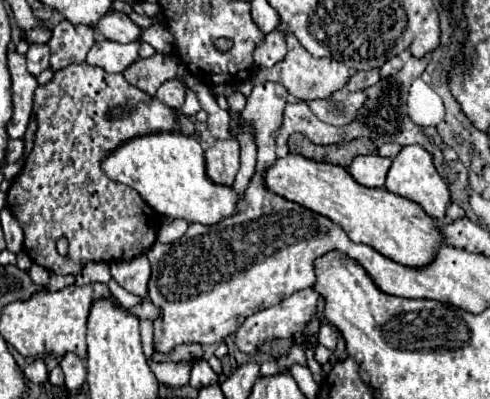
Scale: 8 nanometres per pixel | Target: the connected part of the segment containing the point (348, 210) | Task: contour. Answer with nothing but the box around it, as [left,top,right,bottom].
[263,154,445,268]

